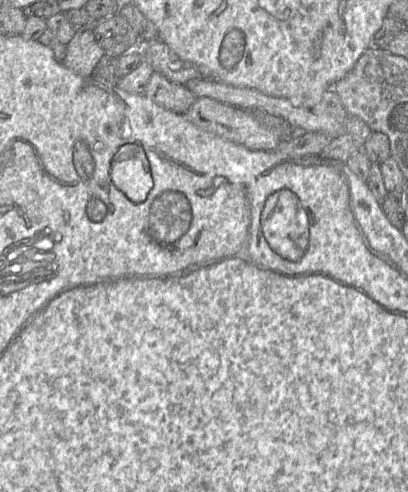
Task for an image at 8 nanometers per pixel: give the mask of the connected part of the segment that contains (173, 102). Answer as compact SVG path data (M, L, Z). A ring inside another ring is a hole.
M153 72L143 94L157 105L180 114L196 100L185 84L170 81L158 72Z

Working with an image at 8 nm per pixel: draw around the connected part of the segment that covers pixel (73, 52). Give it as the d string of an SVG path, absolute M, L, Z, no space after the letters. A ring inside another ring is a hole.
M92 30L76 31L67 44L62 64L78 76L90 77L104 54L105 51L96 41Z

